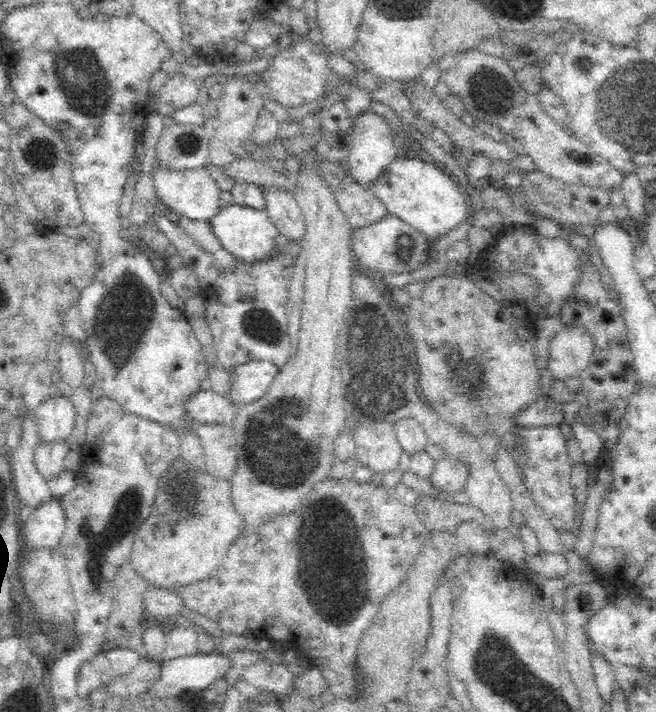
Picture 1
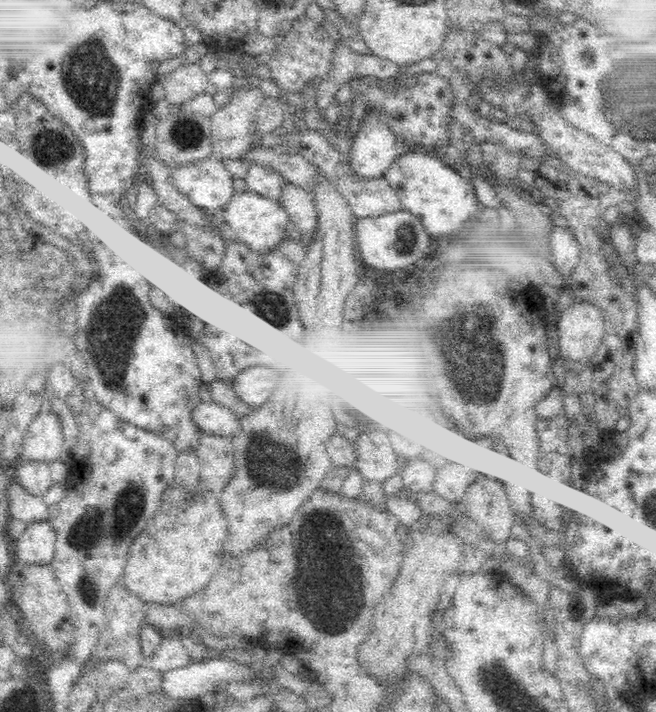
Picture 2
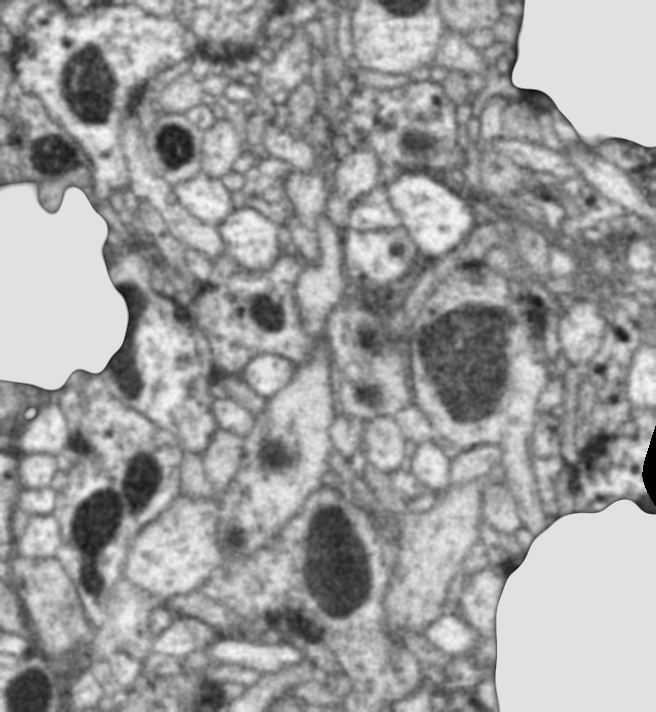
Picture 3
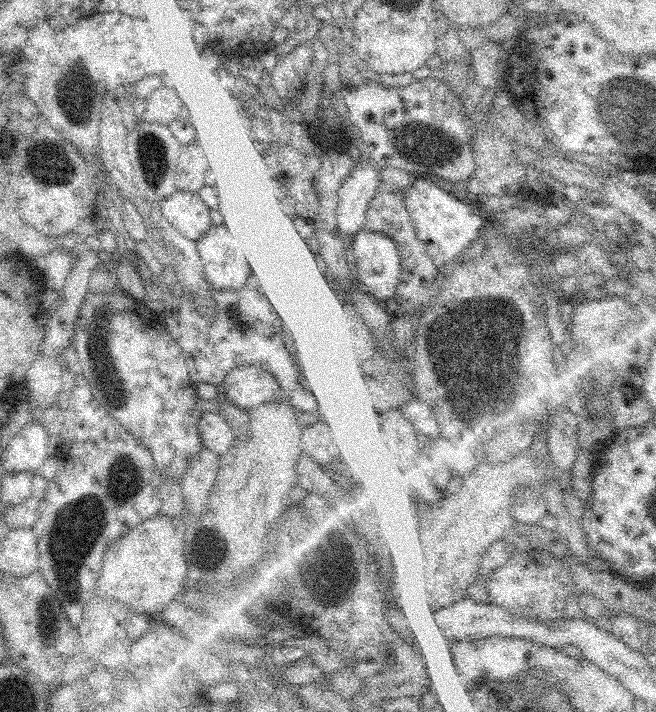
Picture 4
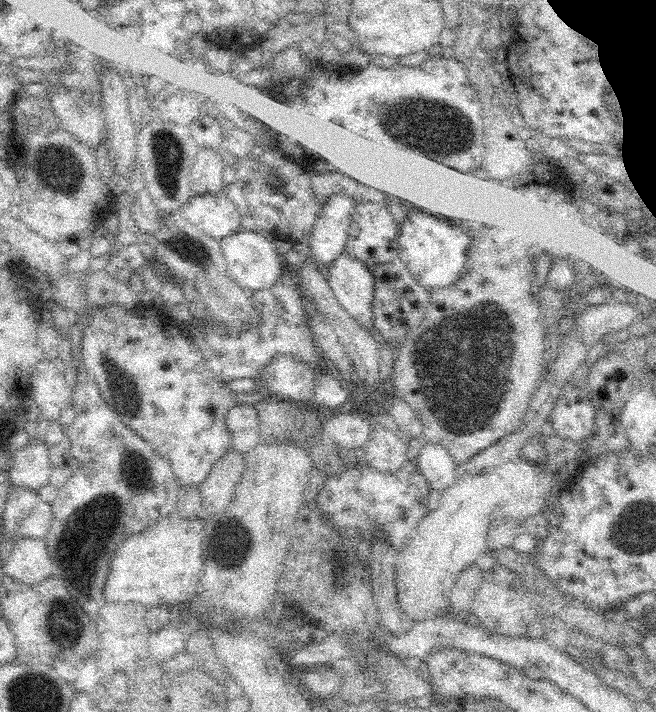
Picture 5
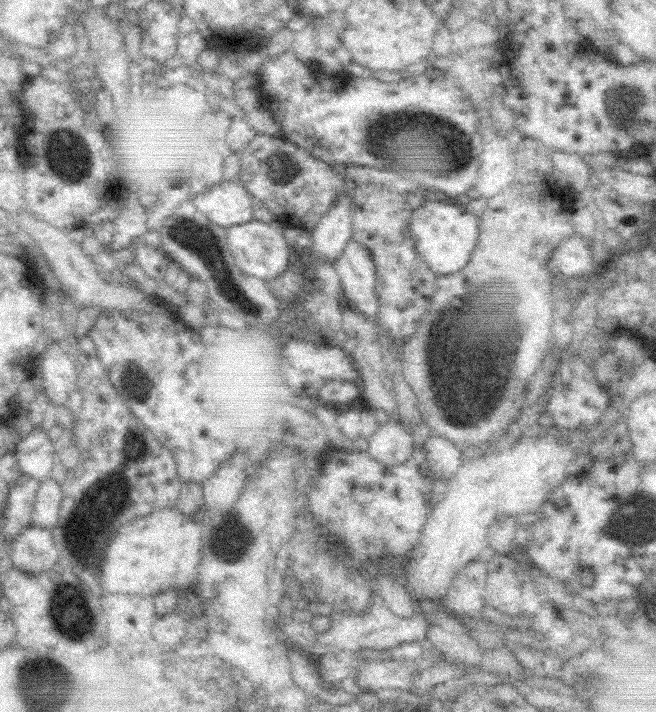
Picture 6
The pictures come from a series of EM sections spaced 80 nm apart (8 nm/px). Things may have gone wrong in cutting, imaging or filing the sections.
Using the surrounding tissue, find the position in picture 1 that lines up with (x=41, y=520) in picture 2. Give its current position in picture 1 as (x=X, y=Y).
(x=48, y=508)

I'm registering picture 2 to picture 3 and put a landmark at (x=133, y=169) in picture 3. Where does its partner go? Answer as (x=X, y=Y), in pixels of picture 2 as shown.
(x=138, y=160)

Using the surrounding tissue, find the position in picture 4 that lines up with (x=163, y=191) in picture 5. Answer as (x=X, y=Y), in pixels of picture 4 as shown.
(x=148, y=191)

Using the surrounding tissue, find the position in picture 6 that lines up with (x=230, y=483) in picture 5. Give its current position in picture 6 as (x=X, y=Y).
(x=233, y=477)

